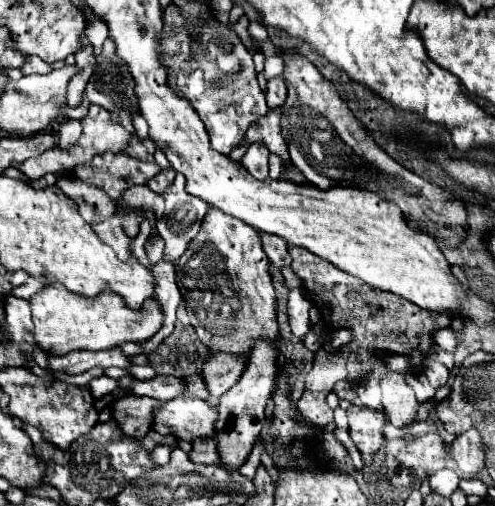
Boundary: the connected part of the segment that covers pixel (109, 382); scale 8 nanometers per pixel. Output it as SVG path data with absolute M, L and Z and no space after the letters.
M99 376L99 378L91 380L91 384L89 384L89 390L91 390L93 398L101 398L101 396L113 392L115 388L117 388L117 380L113 380L109 376Z

